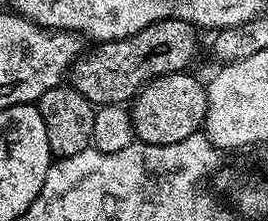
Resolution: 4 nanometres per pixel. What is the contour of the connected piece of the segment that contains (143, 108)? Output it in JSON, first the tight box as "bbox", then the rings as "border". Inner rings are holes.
{"bbox":[130,71,207,145],"border":[[[178,71],[149,81],[130,104],[135,139],[149,145],[177,145],[202,128],[207,116],[207,88],[204,80]]]}

